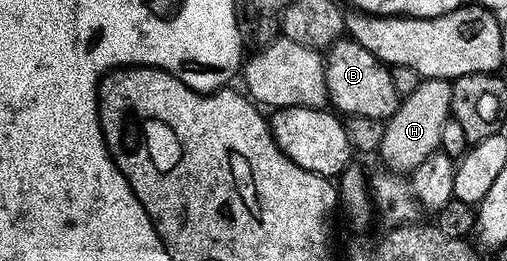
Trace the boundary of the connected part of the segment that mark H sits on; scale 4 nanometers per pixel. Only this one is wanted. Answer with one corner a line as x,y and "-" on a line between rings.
424,78
414,92
401,99
395,114
385,121
378,156
389,171
410,174
426,158
439,151
442,125
451,115
451,83
442,79

